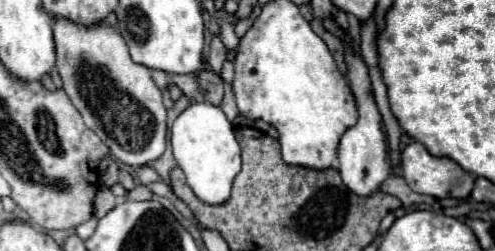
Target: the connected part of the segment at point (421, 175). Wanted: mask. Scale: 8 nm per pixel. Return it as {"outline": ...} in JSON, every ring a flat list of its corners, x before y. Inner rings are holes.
{"outline":[[412,142,402,150,402,176,406,184,420,194,434,198,468,198,474,188,474,176,464,172,454,160,446,156,432,156,420,142]]}

